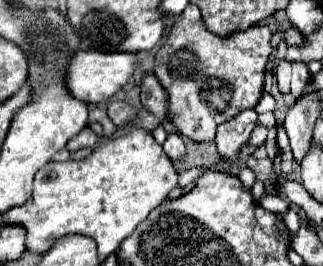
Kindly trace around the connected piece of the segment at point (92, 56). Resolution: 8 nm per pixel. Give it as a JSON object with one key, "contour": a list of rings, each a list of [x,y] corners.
{"contour":[[[75,51],[71,61],[67,63],[67,91],[75,99],[83,99],[85,103],[103,103],[115,97],[129,81],[135,71],[135,55],[133,53],[105,53],[105,51]]]}

